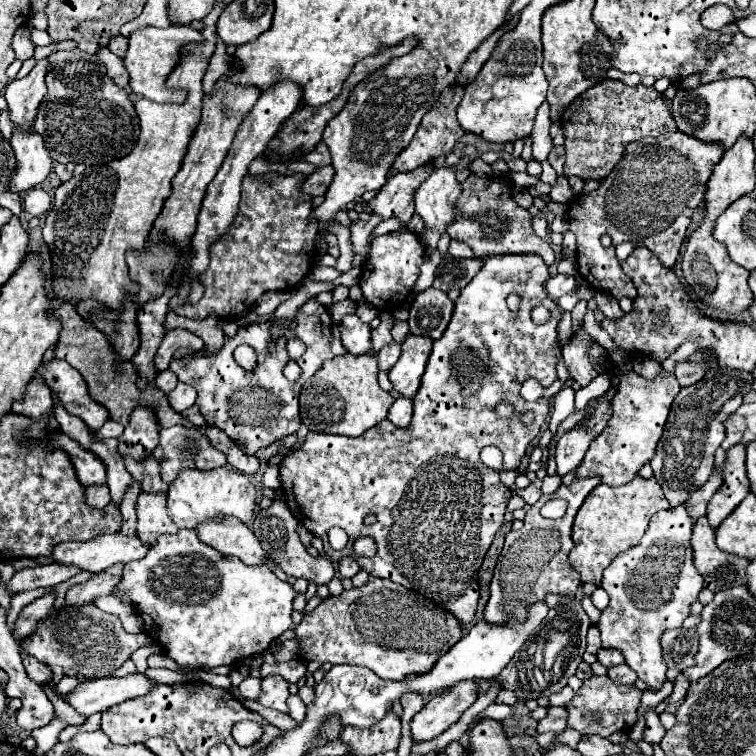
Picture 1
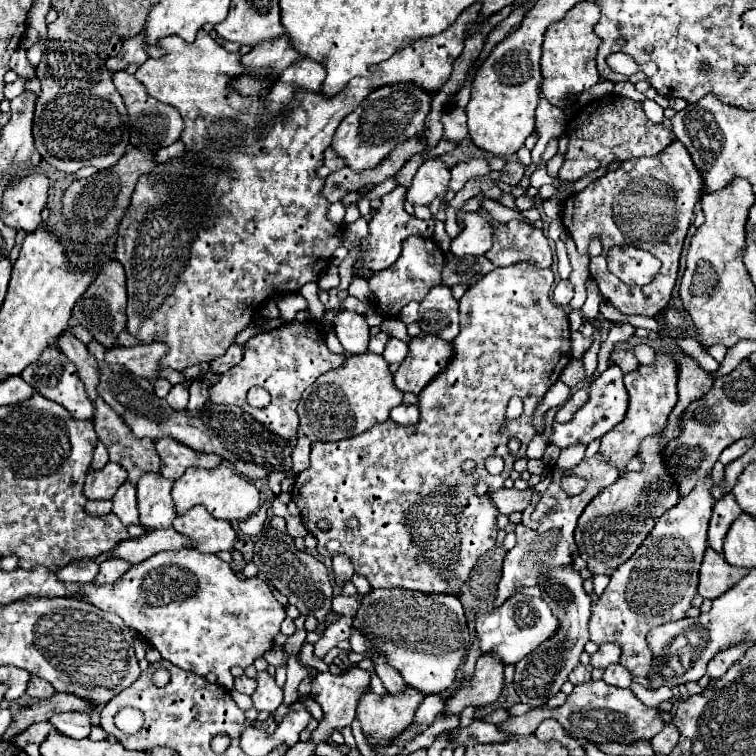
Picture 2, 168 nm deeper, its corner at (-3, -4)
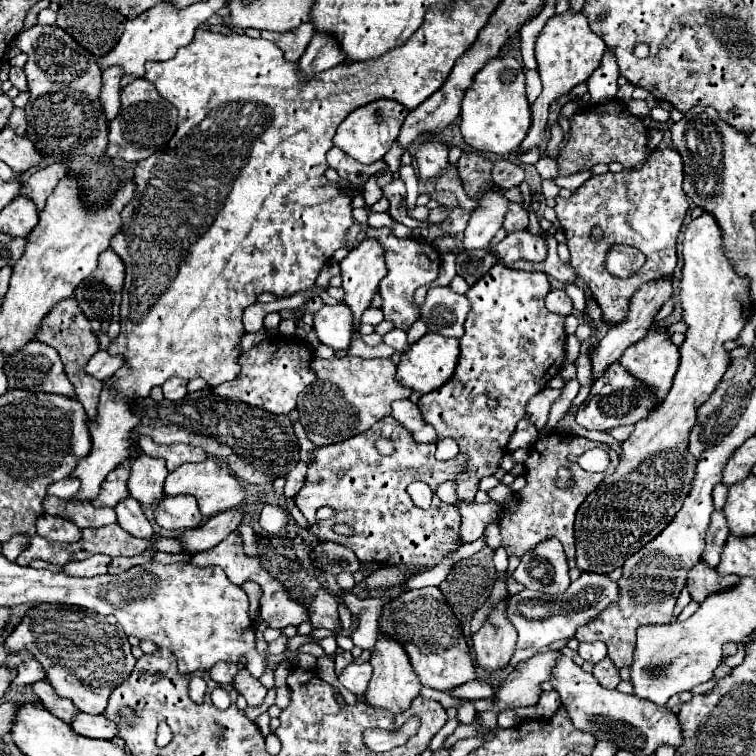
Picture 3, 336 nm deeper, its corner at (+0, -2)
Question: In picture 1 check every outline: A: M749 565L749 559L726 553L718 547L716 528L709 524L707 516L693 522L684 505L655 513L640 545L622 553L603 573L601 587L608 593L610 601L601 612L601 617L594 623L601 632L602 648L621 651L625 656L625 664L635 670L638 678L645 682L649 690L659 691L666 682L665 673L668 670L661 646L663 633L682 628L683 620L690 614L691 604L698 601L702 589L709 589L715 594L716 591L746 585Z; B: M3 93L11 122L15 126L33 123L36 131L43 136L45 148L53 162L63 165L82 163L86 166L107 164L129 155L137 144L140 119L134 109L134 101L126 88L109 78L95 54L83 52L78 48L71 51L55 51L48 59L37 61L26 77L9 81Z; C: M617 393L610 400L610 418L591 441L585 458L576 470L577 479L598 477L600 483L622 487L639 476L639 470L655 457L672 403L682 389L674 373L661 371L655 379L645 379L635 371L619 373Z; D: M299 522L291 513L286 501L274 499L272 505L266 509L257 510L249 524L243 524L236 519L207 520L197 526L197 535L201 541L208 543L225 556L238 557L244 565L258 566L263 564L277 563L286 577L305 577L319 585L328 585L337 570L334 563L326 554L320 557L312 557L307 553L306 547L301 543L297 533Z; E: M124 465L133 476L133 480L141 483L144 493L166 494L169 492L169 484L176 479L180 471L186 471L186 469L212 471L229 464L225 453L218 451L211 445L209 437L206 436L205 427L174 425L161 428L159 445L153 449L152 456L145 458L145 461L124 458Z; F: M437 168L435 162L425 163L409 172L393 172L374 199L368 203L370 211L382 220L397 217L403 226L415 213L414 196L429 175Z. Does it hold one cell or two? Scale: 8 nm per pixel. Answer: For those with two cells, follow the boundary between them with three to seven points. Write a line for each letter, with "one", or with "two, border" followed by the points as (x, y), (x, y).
A: two, border (695, 522), (689, 543), (692, 551), (692, 560), (696, 570), (703, 579), (704, 587)
B: two, border (48, 59), (51, 67), (45, 76), (47, 92), (38, 105), (34, 122)
C: one
D: two, border (250, 524), (252, 532), (271, 562)
E: two, border (152, 455), (159, 466), (160, 478), (168, 484)
F: one

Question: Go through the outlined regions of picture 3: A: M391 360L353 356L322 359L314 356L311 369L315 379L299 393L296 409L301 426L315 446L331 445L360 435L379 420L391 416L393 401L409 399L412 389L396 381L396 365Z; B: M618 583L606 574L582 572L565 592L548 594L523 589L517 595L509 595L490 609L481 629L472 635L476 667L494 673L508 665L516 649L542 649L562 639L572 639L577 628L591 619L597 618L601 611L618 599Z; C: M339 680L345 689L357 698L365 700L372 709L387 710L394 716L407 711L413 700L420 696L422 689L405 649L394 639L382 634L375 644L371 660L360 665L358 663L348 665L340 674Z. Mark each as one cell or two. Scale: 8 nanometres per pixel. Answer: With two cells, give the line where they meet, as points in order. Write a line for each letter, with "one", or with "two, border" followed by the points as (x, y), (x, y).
A: one
B: two, border (505, 599), (505, 616), (517, 634), (516, 648)
C: two, border (368, 661), (372, 667), (372, 675), (368, 680), (362, 697)

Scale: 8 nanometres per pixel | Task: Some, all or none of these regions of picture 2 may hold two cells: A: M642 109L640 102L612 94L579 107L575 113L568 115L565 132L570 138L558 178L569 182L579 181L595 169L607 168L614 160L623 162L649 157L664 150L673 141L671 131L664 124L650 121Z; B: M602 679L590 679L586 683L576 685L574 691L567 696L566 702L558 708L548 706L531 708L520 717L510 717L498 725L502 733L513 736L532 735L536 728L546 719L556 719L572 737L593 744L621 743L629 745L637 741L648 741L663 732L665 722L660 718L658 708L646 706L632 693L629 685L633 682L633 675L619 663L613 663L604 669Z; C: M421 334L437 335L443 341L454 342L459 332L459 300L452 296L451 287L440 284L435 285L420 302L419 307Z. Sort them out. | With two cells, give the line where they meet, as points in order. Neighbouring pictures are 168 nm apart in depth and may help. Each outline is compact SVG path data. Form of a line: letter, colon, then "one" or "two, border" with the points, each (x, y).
A: one
B: two, border (601, 679), (613, 686), (628, 688)
C: one

